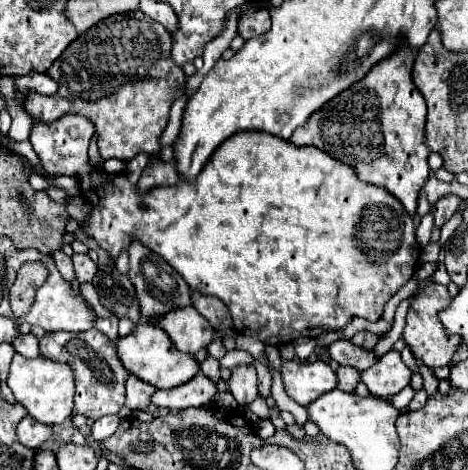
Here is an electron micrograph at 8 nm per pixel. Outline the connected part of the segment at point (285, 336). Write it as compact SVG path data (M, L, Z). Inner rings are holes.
M65 114L51 124L37 124L31 130L31 138L29 138L35 152L41 158L43 168L49 174L67 174L67 176L77 178L83 198L87 198L89 204L91 204L91 212L85 218L81 230L87 236L91 236L103 250L107 250L113 260L117 260L117 256L123 250L127 250L133 240L143 242L143 246L147 246L151 252L155 252L163 260L167 260L185 278L185 282L191 286L191 290L203 292L207 296L221 298L227 304L227 308L233 316L237 332L243 334L243 336L257 336L265 346L283 346L283 344L287 344L287 342L291 342L299 336L317 338L323 332L339 330L355 316L377 322L383 314L385 302L411 280L411 274L413 274L417 258L419 258L419 248L417 248L417 242L415 242L415 230L417 230L415 220L405 212L401 202L395 196L391 196L385 188L377 188L373 184L361 182L351 166L331 158L329 154L321 152L319 148L311 148L311 146L301 148L301 146L285 142L285 140L273 136L273 134L267 134L267 132L239 132L239 134L227 138L215 150L215 154L209 158L209 162L203 166L203 170L199 172L199 176L195 180L191 180L191 182L181 180L175 186L157 186L157 188L151 188L147 192L141 192L135 184L129 182L129 178L125 174L107 174L107 172L95 170L91 166L89 156L87 156L87 148L89 148L89 140L91 140L93 132L95 132L95 126L91 126L89 118Z

